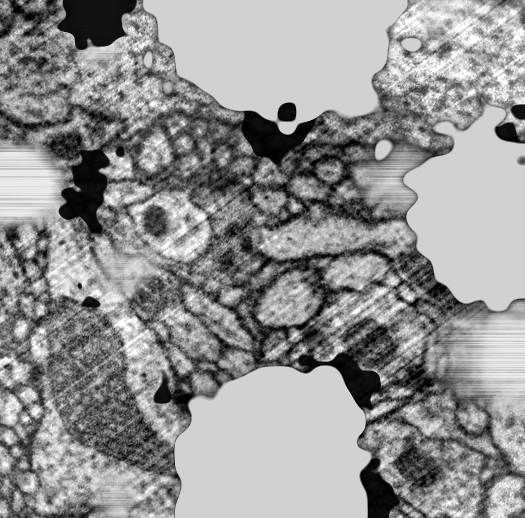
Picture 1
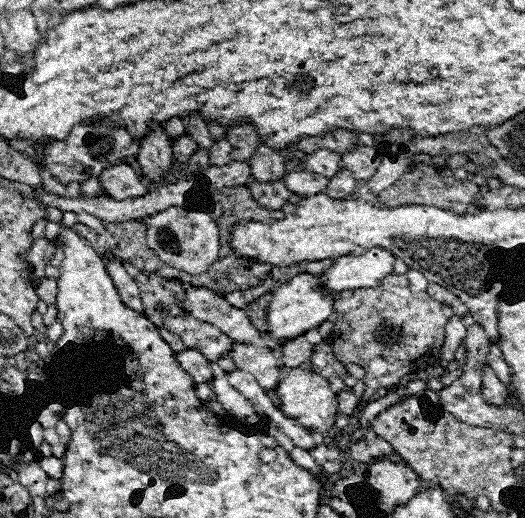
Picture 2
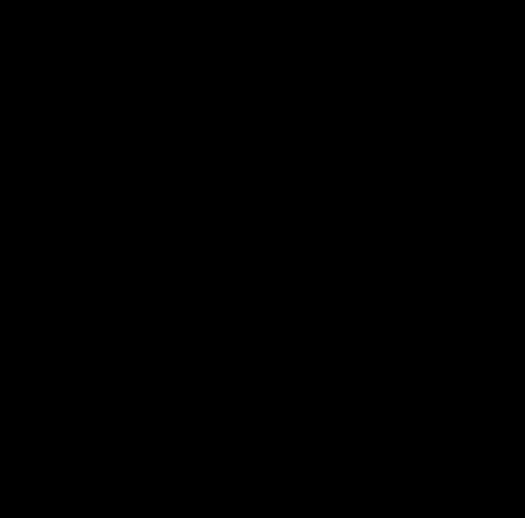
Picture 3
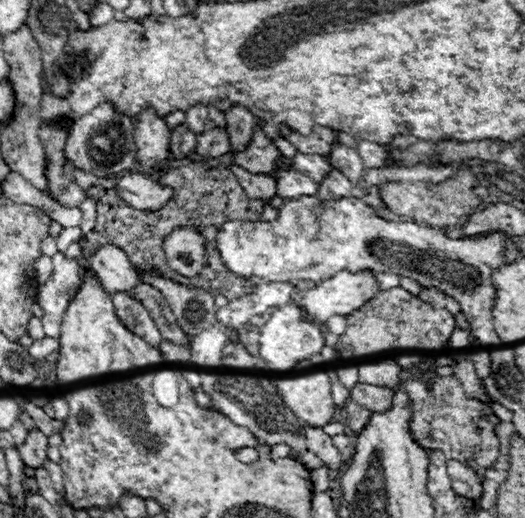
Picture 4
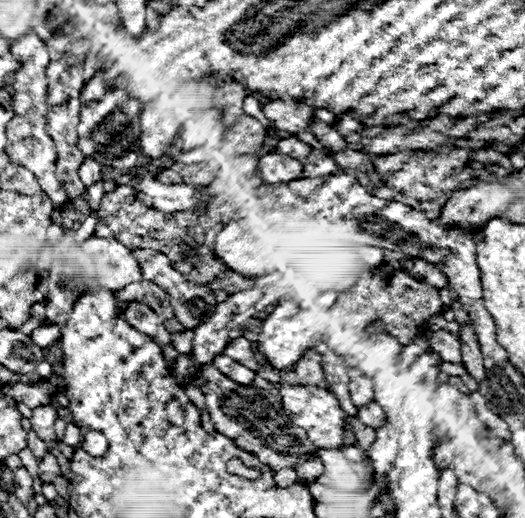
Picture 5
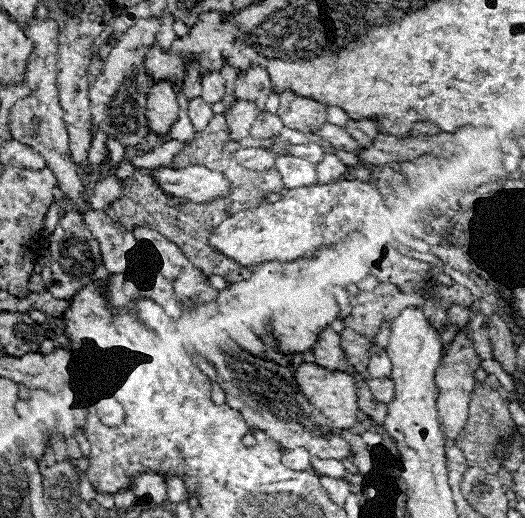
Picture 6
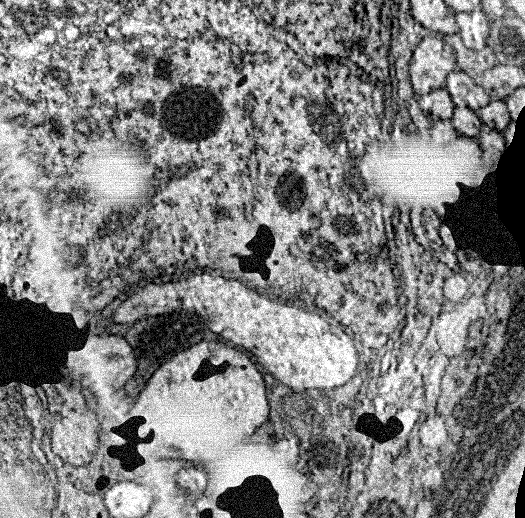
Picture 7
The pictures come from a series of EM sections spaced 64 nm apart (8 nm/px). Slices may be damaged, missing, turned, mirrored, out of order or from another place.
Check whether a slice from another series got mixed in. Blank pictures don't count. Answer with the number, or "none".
7

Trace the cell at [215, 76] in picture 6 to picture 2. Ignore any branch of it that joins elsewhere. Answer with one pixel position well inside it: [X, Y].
[196, 128]

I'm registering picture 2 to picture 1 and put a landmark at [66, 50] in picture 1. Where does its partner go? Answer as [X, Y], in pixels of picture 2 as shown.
[58, 72]

